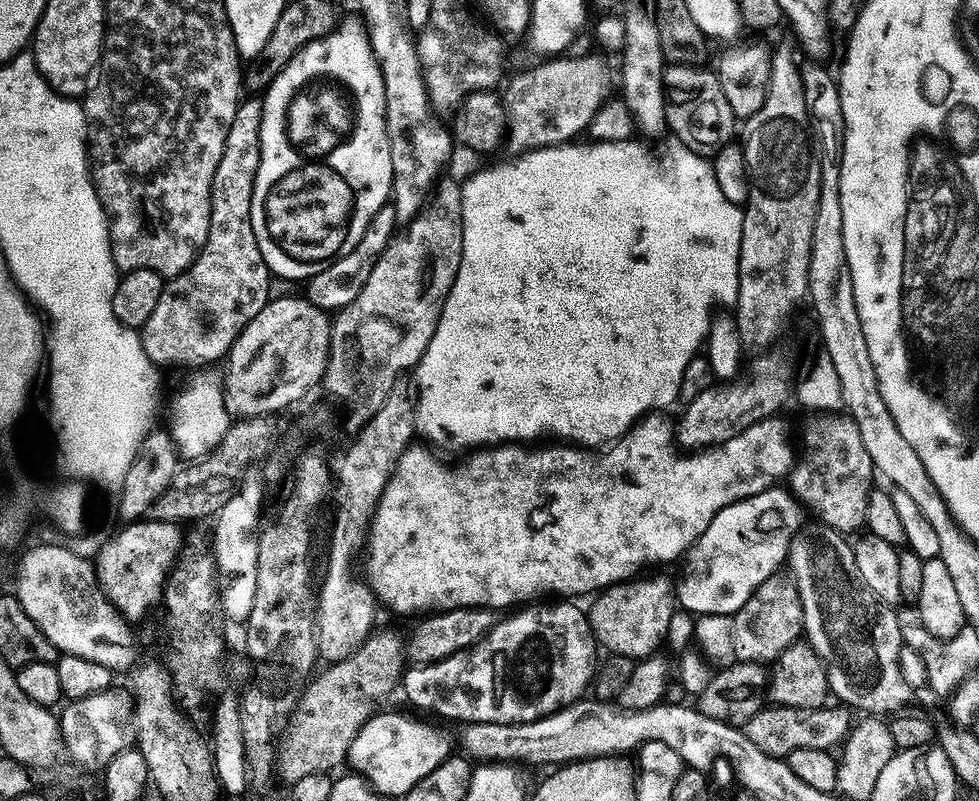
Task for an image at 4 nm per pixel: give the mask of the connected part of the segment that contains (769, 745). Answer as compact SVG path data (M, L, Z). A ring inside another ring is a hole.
M765 706L760 709L750 722L742 726L742 731L762 750L771 756L786 758L790 750L802 750L810 746L810 750L832 750L843 745L848 738L848 733L854 723L849 709L844 706L825 706L822 708L795 708L794 706Z

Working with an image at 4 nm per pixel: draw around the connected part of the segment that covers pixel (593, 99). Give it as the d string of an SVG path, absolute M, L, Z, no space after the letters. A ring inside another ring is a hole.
M571 54L561 55L559 58L548 58L543 62L545 64L536 64L533 68L528 68L525 72L520 72L508 85L503 85L504 92L502 91L502 99L504 101L504 114L506 117L506 148L508 144L509 153L519 154L521 152L530 152L534 148L553 148L555 144L566 144L577 139L576 136L579 132L583 133L587 129L588 124L594 118L594 114L598 114L605 102L613 95L612 84L614 88L614 76L608 73L608 68L604 65L604 60L600 56L594 56L595 54L587 54L584 56L573 56Z

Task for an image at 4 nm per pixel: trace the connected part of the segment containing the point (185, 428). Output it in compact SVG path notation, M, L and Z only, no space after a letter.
M196 370L184 384L184 389L172 400L172 414L168 418L167 431L172 437L172 443L185 461L200 460L222 442L226 434L230 417L224 404L224 382L219 371Z

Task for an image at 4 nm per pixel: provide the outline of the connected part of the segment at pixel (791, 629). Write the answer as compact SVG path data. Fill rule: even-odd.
M788 574L766 578L766 582L762 582L754 594L750 594L750 602L746 602L746 606L742 606L742 610L738 610L732 617L732 622L732 651L737 661L745 660L755 664L775 662L782 650L786 650L786 646L801 639L804 630L802 602L796 581Z

